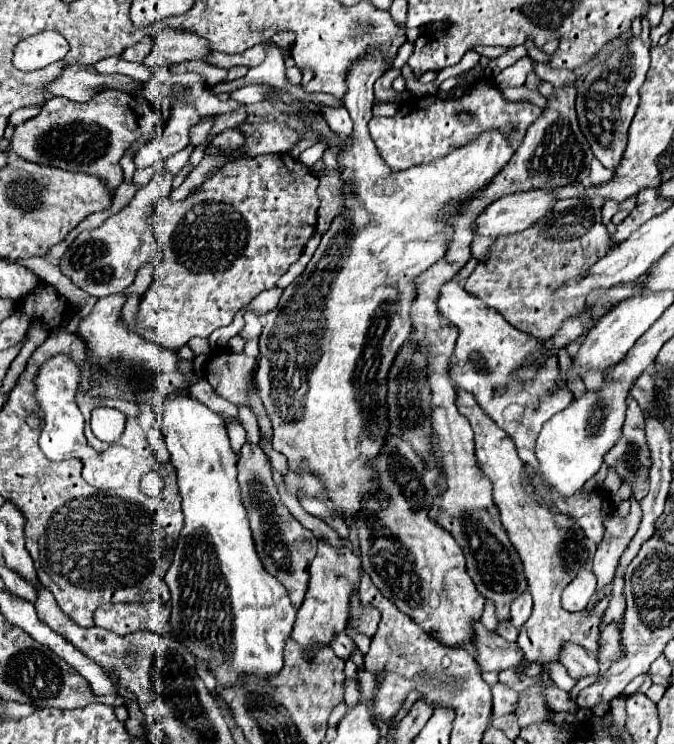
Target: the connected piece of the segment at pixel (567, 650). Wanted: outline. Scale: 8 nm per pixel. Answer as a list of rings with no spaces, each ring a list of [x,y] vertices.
[[[564,642],[564,648],[560,650],[558,660],[566,666],[568,674],[576,680],[598,672],[598,660],[592,654],[588,656],[588,652],[582,646],[572,644],[572,642]]]

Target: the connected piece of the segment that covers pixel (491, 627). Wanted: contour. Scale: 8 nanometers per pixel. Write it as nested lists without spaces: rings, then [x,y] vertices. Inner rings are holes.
[[[486,600],[486,610],[484,610],[480,622],[482,622],[482,626],[484,626],[490,634],[496,634],[498,622],[496,622],[496,616],[494,616],[494,606],[492,606],[492,602],[488,602],[488,600]]]

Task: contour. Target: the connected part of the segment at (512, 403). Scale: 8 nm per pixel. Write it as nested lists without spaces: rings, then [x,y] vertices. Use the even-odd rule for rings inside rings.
[[[456,278],[448,280],[440,288],[438,312],[458,328],[454,354],[448,362],[450,378],[454,380],[454,384],[476,396],[480,408],[514,440],[518,456],[526,464],[526,468],[536,470],[538,462],[534,456],[534,444],[542,424],[572,402],[570,390],[560,388],[554,392],[554,380],[560,374],[558,360],[552,358],[552,362],[548,362],[548,366],[540,370],[540,378],[536,378],[532,386],[516,386],[516,382],[512,382],[512,390],[508,390],[508,374],[512,374],[512,370],[520,366],[520,358],[524,358],[524,354],[532,354],[532,350],[536,350],[538,340],[516,330],[514,326],[508,326],[508,322],[500,314],[496,314],[496,310],[484,306],[480,298],[468,294]]]

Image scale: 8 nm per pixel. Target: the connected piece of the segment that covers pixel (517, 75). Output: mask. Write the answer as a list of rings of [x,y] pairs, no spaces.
[[[530,56],[518,60],[516,64],[512,64],[510,68],[504,68],[498,74],[498,84],[500,88],[508,88],[508,86],[520,86],[520,82],[526,82],[526,74],[532,72],[532,64],[534,60]]]

